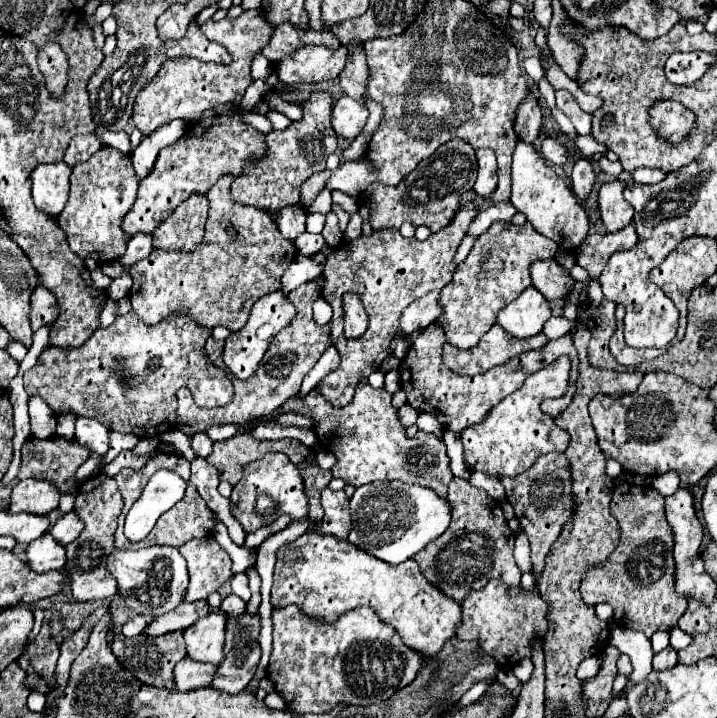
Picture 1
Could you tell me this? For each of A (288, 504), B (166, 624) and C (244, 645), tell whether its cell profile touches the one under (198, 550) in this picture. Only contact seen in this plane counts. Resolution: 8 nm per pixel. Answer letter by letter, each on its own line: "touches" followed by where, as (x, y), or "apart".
A: apart
B: touches (193, 601)
C: apart

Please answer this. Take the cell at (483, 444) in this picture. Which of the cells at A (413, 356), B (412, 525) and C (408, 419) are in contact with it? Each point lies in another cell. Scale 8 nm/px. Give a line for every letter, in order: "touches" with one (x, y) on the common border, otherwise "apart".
A: touches (522, 385)
B: apart
C: apart

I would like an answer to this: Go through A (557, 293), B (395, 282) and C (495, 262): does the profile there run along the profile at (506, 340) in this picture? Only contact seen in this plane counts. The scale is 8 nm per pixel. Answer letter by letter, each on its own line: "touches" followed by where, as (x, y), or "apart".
A: apart
B: apart
C: touches (475, 345)

